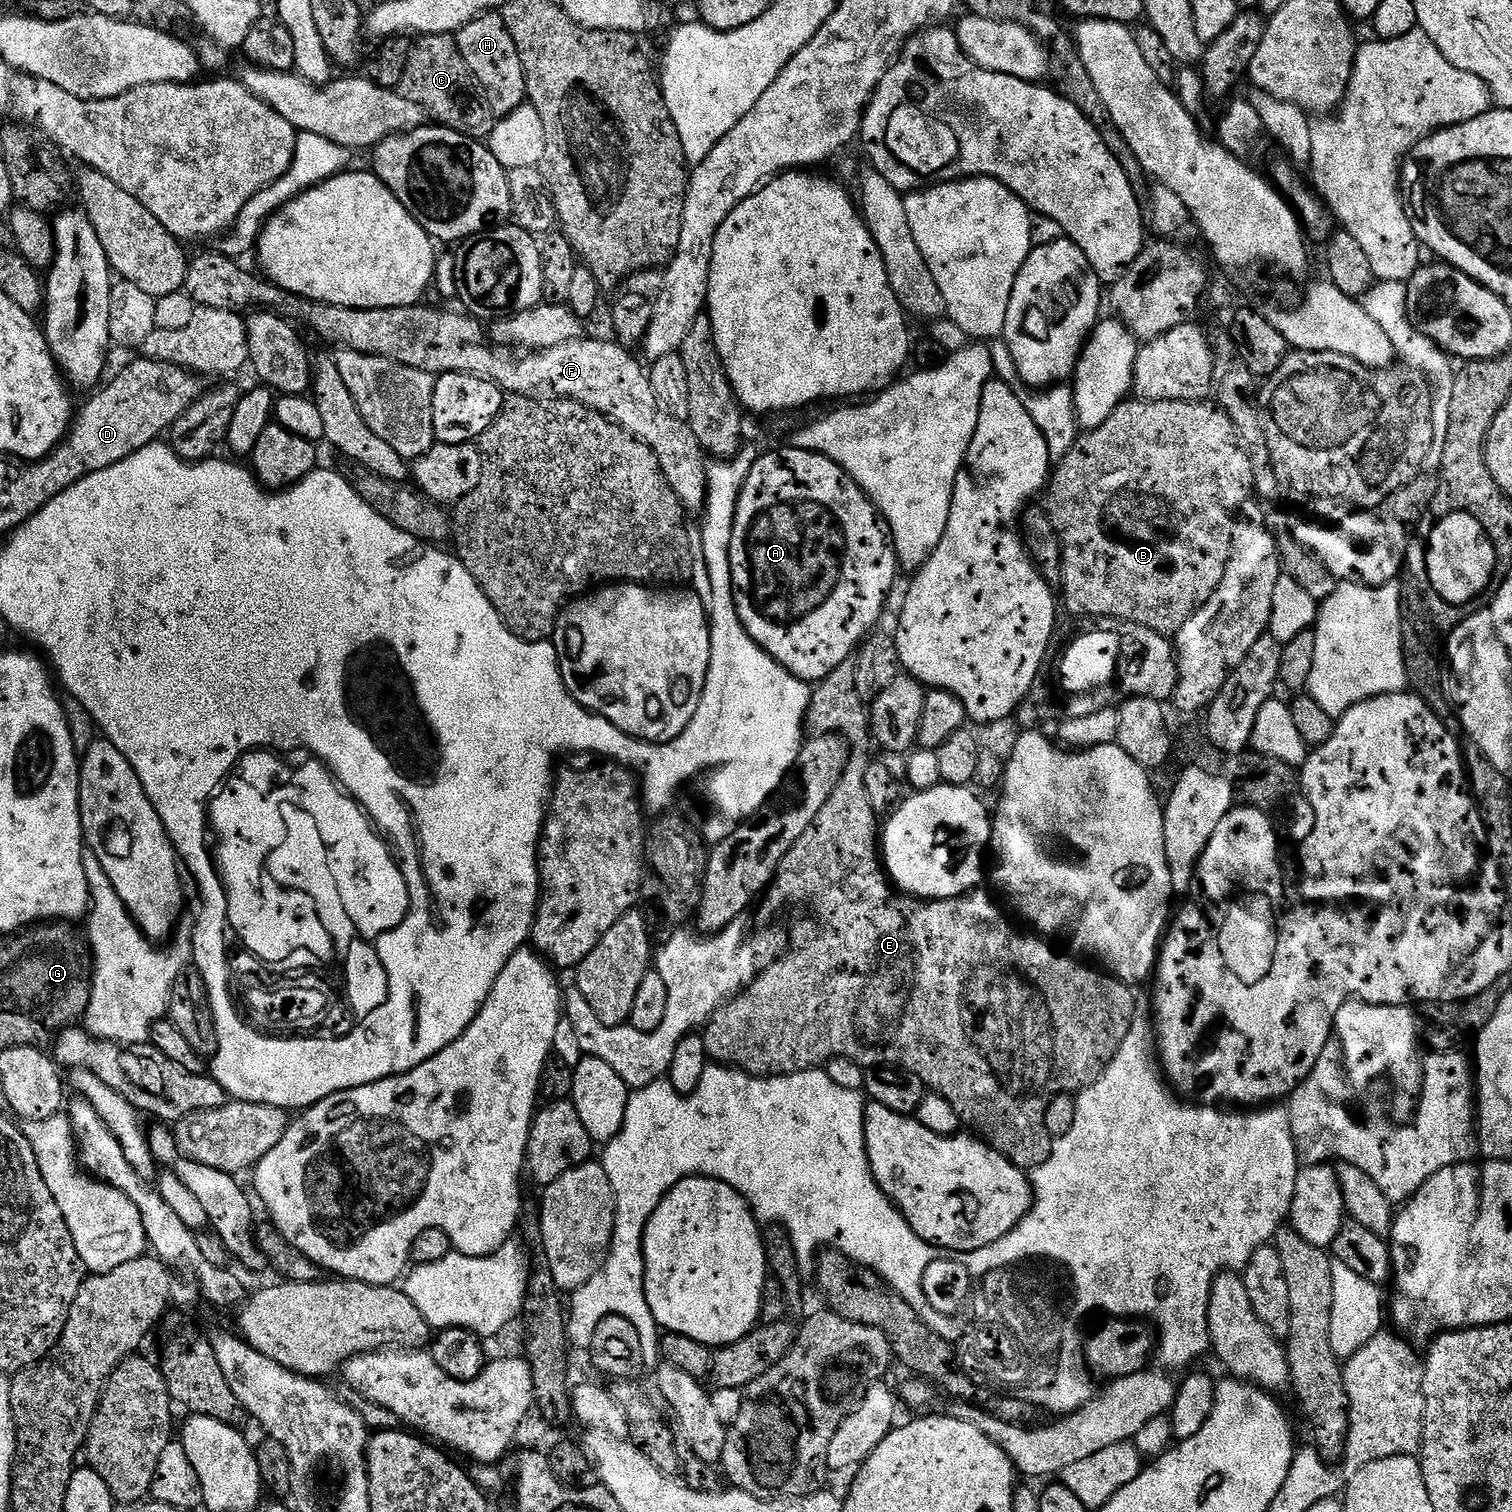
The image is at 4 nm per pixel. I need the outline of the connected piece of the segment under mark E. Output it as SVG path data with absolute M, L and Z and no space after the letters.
M855 659L845 660L811 689L806 724L816 734L834 732L843 736L848 741L852 753L849 755L840 784L834 790L834 794L830 794L830 802L826 802L826 806L818 810L818 818L814 818L814 822L806 826L806 834L802 834L802 838L798 838L798 842L790 846L786 858L782 858L776 871L776 879L767 889L766 901L768 900L772 908L808 903L812 907L812 916L816 919L816 924L808 924L805 928L798 929L796 937L793 940L791 937L790 940L790 944L793 944L792 952L785 951L773 960L739 996L733 996L709 1018L702 1029L704 1049L708 1052L709 1061L761 1078L792 1076L796 1072L816 1070L827 1065L833 1056L850 1058L850 1062L858 1062L865 1070L881 1066L906 1068L909 1072L918 1074L918 1078L922 1078L925 1089L939 1092L942 1098L946 1098L946 1102L950 1102L950 1106L954 1106L954 1110L958 1110L961 1125L968 1127L969 1124L973 1133L979 1134L984 1143L991 1148L997 1148L1007 1160L1025 1170L1034 1170L1042 1166L1050 1158L1054 1143L1054 1138L1046 1130L1046 1106L1050 1106L1050 1102L1058 1094L1076 1094L1089 1088L1104 1073L1114 1054L1118 1054L1122 1038L1130 1034L1132 1019L1138 1014L1136 996L1132 993L1135 991L1107 971L1075 955L1067 956L1066 953L1051 948L1048 945L1051 943L1045 937L1039 934L1027 936L1026 933L1012 928L1011 922L1004 917L1003 910L984 893L984 890L973 890L949 900L922 900L907 894L892 896L893 885L878 855L878 813L872 809L864 789L866 770L870 763L870 757L864 753L868 744L870 745L870 712L865 700L858 694Z

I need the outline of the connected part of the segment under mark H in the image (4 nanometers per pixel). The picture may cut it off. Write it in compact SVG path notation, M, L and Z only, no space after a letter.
M499 11L485 12L477 20L471 20L455 33L455 37L458 50L462 58L466 58L492 113L498 118L508 116L526 102L528 91L522 70L522 58L518 54L518 46L514 46L514 38L510 38L510 30L506 30L506 22Z

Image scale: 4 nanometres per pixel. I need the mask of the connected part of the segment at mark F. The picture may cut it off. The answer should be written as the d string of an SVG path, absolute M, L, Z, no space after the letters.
M218 250L204 252L201 256L191 257L186 282L183 291L194 298L194 302L201 308L216 310L271 310L289 321L301 320L314 335L328 344L350 352L362 352L367 356L381 356L387 360L395 360L402 366L417 368L423 372L443 374L445 372L466 372L471 376L486 378L494 382L506 394L531 396L533 398L563 398L577 400L582 406L600 412L607 420L613 420L622 430L638 438L650 450L654 450L654 458L658 458L662 474L666 474L666 482L670 482L670 490L678 496L678 502L684 507L685 513L703 513L707 502L708 464L706 453L700 447L694 430L687 420L680 420L670 414L658 402L658 394L654 394L652 377L649 369L644 368L631 356L629 349L615 339L587 340L581 338L570 342L558 342L558 346L541 348L539 350L513 350L503 344L493 343L481 321L463 311L443 312L440 308L351 308L350 306L334 306L317 300L305 300L302 296L295 296L272 283L267 278L261 278L255 271L243 272L237 261L231 256L224 256Z

